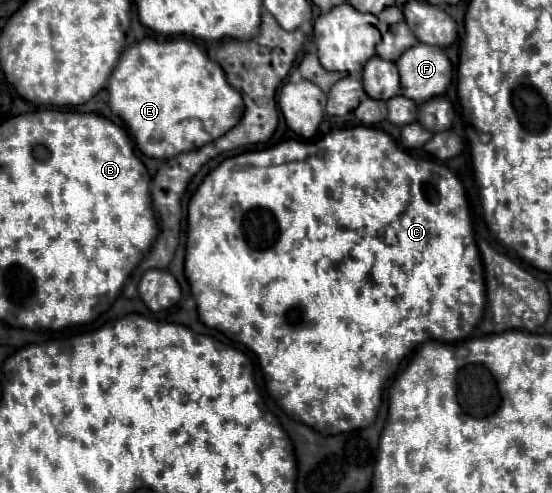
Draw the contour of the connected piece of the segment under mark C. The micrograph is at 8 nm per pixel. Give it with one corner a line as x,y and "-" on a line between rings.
366,125
334,129
312,141
290,139
262,151
246,151
222,161
214,171
210,171
188,205
186,277
198,303
200,321
210,329
228,333
234,341
254,351
264,371
268,391
278,405
294,419
310,425
322,435
338,435
372,425
382,403
384,383
396,373
400,361
430,339
442,343
468,339
482,319
486,301
482,257
472,235
472,221
462,183
446,165
406,153
396,147
388,133

